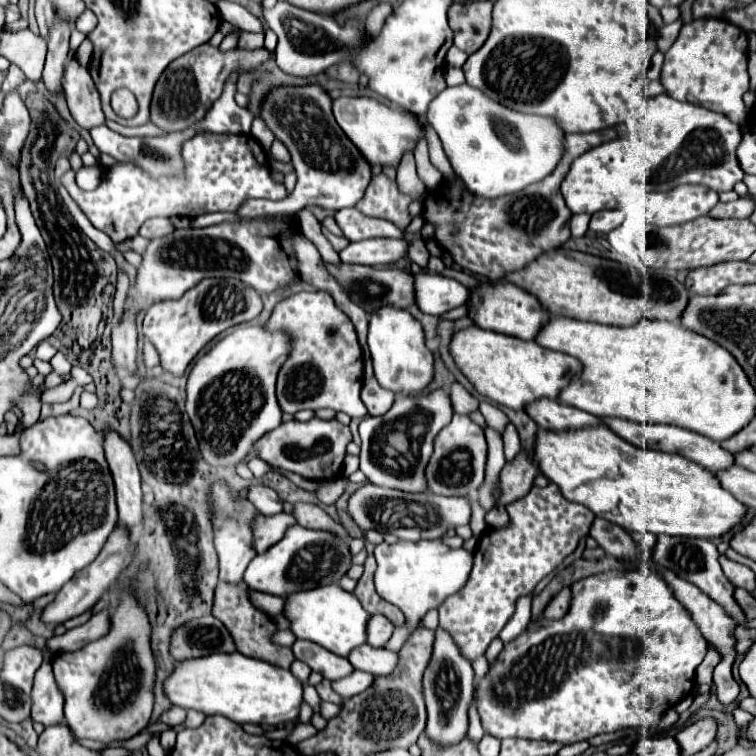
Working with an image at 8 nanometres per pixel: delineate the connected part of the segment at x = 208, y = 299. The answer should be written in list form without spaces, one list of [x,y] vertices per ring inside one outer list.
[[[203,278],[197,286],[187,290],[179,300],[165,300],[153,304],[145,312],[143,334],[157,348],[161,366],[167,372],[183,374],[199,350],[223,330],[253,320],[261,314],[263,302],[257,290],[237,278]]]

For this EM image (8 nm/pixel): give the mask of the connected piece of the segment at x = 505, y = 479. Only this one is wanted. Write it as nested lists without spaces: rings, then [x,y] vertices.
[[[525,452],[517,454],[517,458],[509,464],[499,474],[499,484],[501,484],[501,494],[499,494],[499,506],[509,506],[517,500],[521,500],[533,486],[533,478],[539,474],[533,458]]]

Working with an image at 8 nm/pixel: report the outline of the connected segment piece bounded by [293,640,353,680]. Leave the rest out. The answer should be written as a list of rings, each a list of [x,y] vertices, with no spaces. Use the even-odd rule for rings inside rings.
[[[295,640],[293,654],[297,660],[305,662],[311,670],[319,672],[327,680],[339,680],[353,672],[353,666],[347,658],[341,658],[309,640]]]

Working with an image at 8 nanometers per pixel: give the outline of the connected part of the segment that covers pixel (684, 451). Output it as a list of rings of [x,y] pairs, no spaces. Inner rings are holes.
[[[601,418],[601,422],[613,430],[615,434],[619,434],[625,442],[631,442],[639,448],[651,448],[651,450],[661,450],[661,452],[671,452],[671,454],[679,454],[691,462],[701,464],[703,468],[707,468],[709,472],[715,470],[723,470],[729,468],[733,464],[733,454],[729,454],[727,450],[723,450],[719,446],[719,442],[713,442],[711,438],[705,438],[697,432],[679,428],[679,426],[671,426],[671,424],[653,424],[653,426],[643,426],[643,424],[635,424],[635,422],[625,422],[621,418]]]

